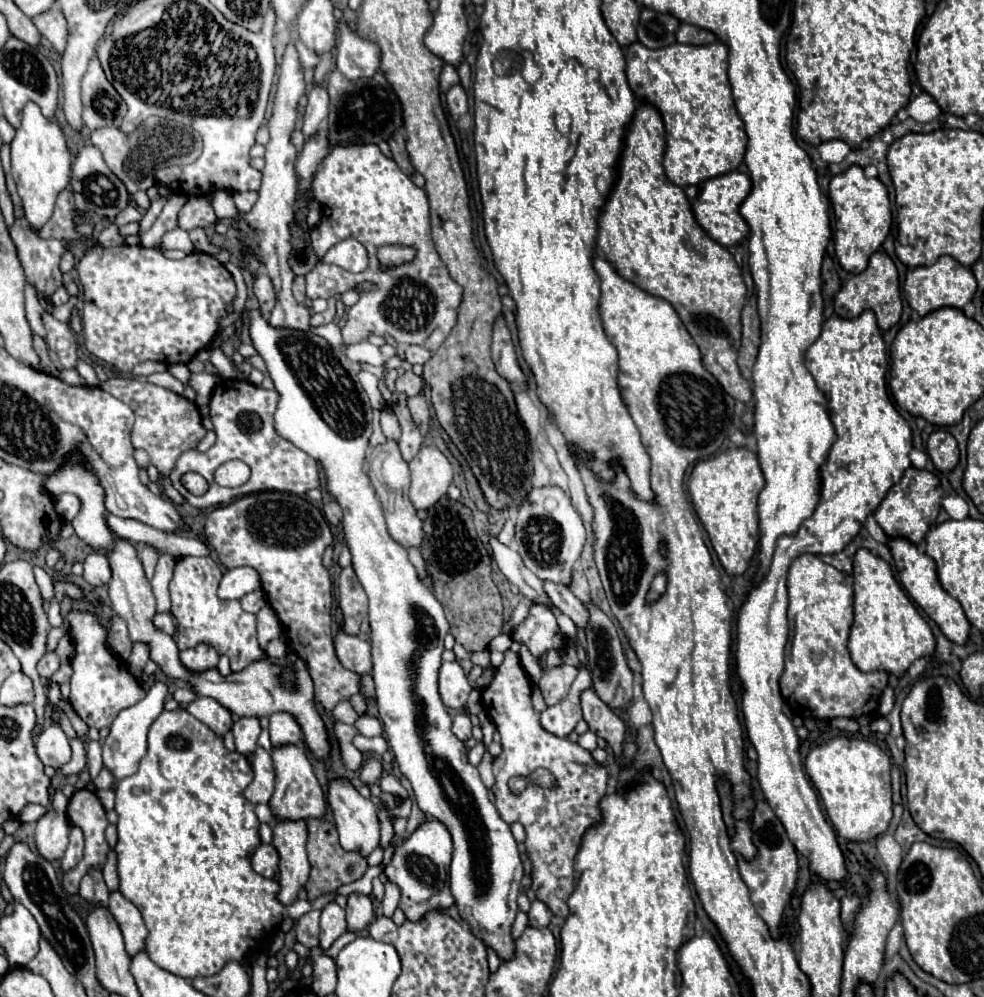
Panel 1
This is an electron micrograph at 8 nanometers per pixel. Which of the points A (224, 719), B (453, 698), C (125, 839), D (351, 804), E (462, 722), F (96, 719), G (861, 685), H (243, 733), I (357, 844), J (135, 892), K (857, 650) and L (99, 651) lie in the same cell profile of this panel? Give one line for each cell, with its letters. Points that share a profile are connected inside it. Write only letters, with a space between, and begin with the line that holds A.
A
B
C J
D I
E
F L
G
H
K

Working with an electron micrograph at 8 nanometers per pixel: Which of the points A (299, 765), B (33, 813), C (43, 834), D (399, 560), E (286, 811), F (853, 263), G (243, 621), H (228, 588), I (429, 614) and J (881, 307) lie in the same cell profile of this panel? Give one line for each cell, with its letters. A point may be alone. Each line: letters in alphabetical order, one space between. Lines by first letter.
A E
B
C
D I
F
G
H
J

